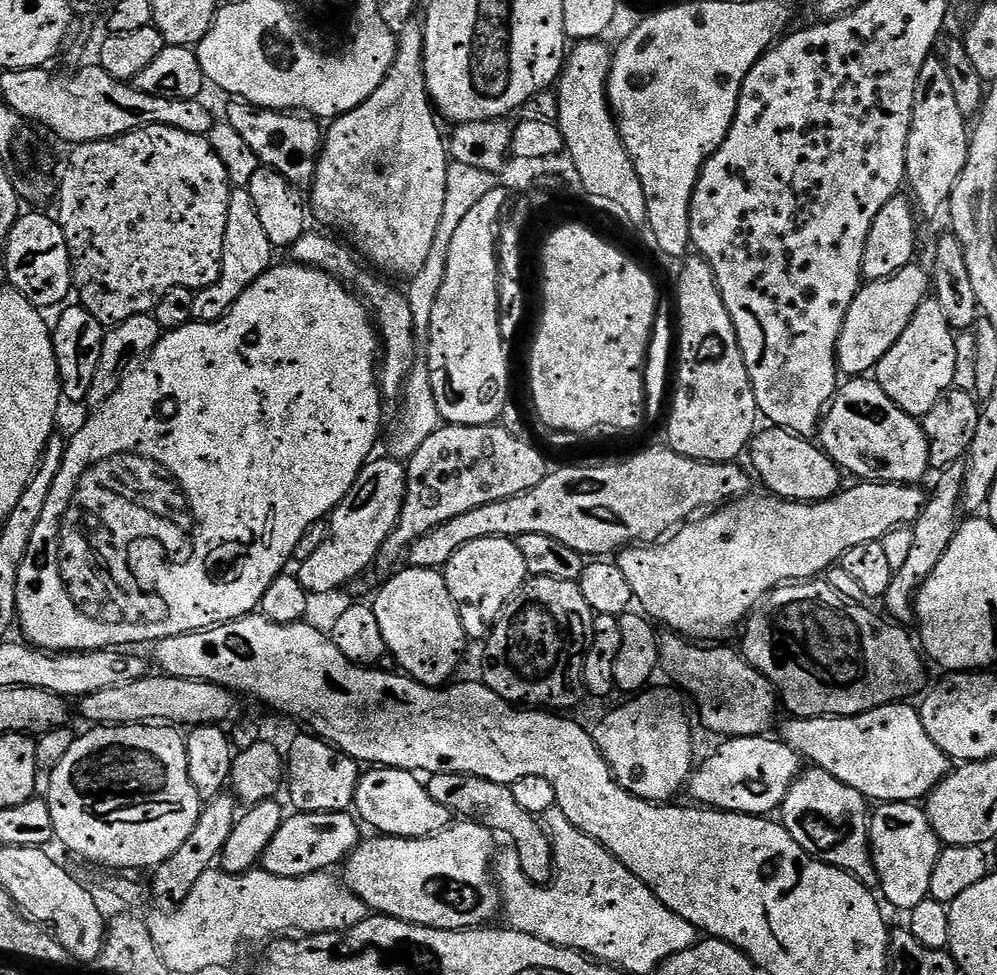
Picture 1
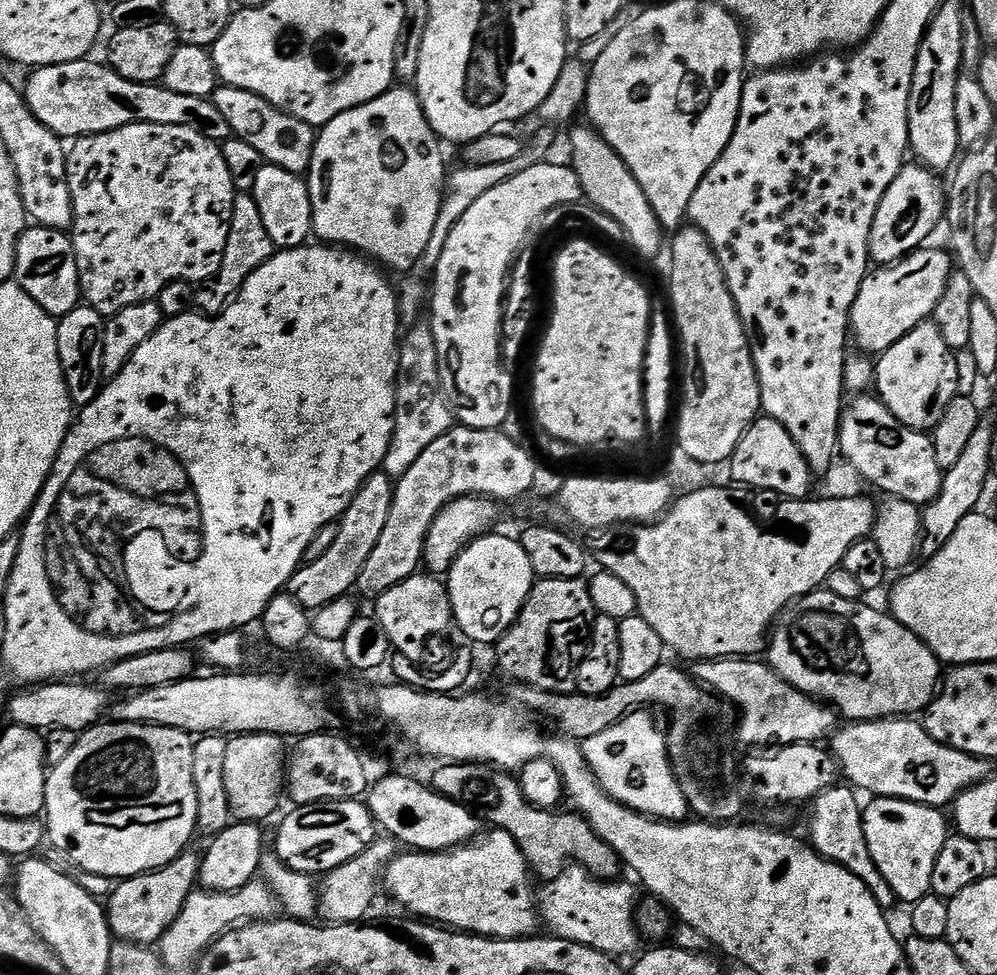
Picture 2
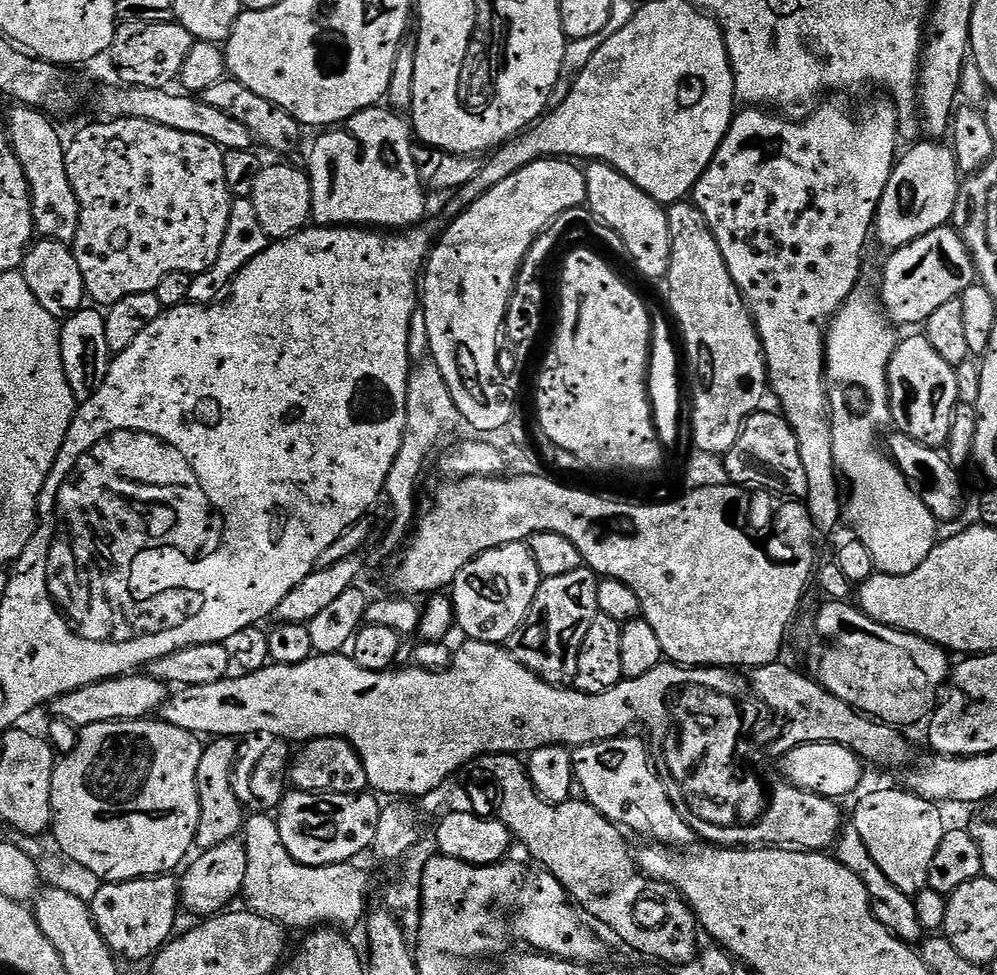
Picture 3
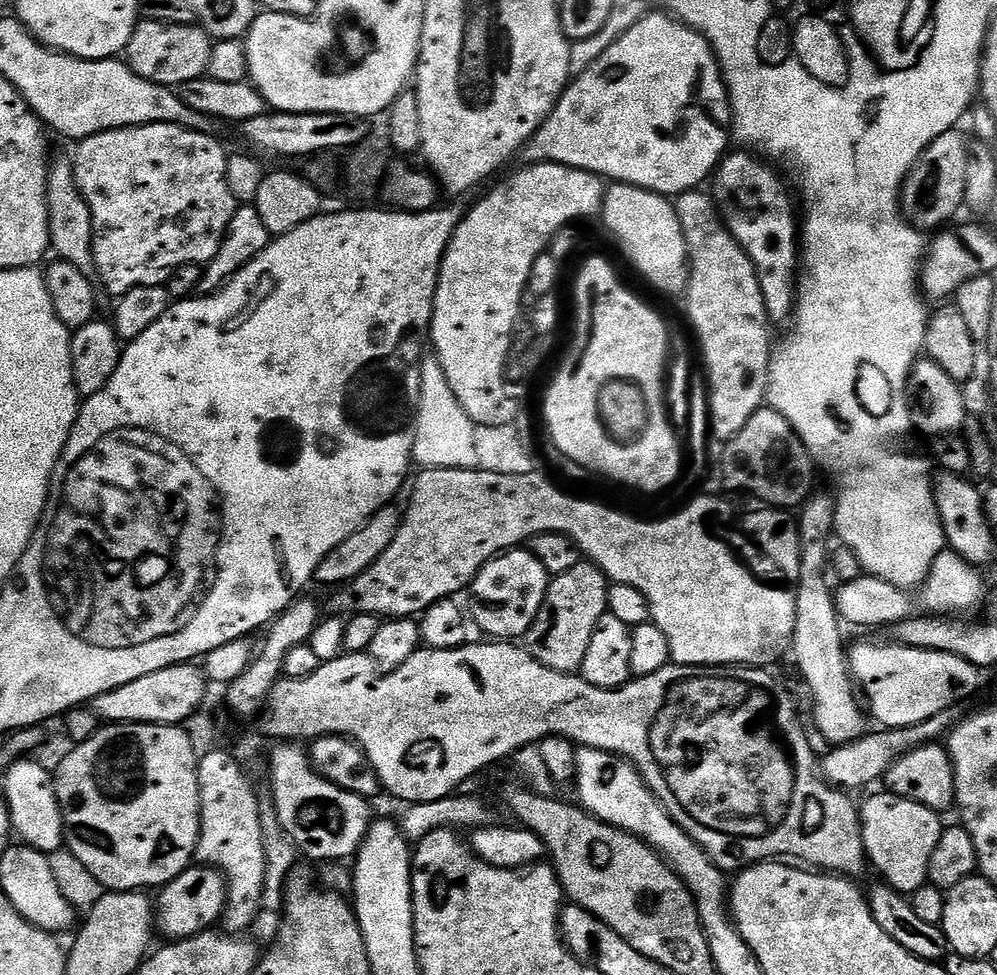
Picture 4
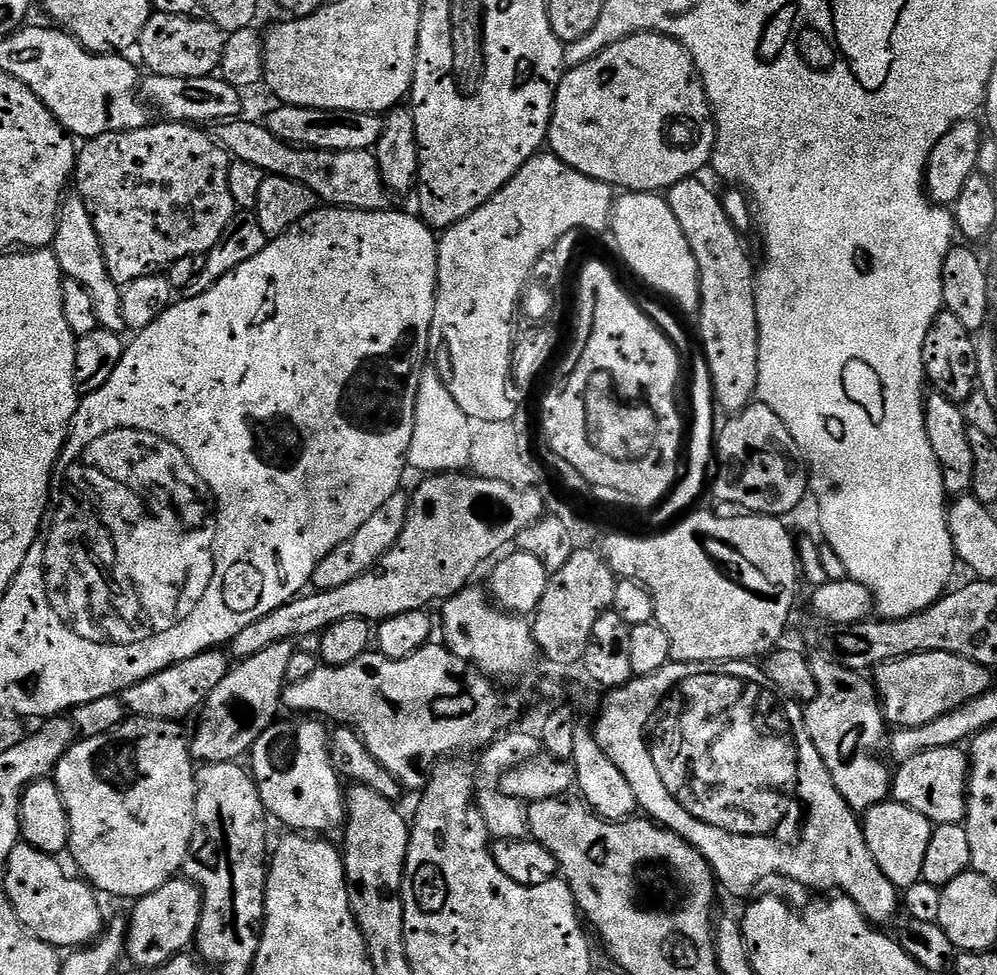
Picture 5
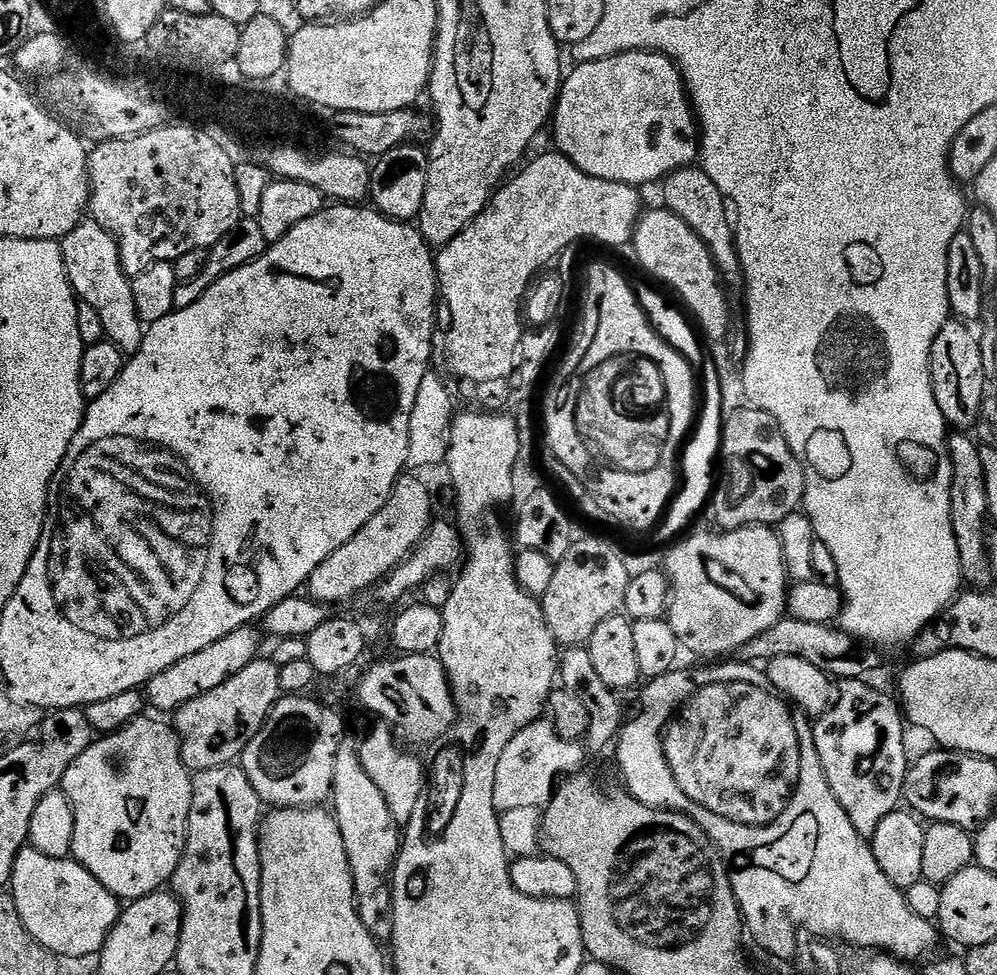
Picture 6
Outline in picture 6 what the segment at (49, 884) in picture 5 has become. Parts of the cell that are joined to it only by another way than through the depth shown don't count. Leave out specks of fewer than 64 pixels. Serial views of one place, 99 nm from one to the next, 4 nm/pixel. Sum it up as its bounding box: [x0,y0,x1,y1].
[10,846,122,958]

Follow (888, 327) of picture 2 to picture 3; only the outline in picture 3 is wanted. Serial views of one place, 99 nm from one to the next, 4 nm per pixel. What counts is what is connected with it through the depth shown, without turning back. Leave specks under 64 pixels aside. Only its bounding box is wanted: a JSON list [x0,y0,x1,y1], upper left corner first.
[878,226,977,325]

